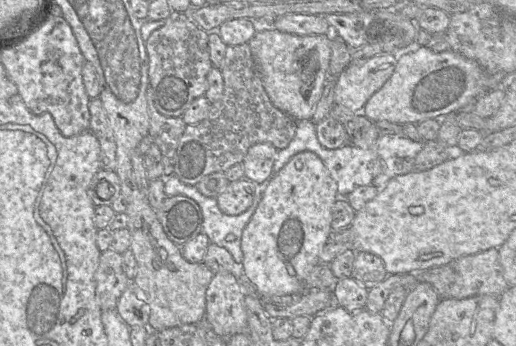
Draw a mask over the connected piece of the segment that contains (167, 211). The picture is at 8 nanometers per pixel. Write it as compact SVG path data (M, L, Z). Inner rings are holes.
M183 195L166 197L162 206L155 210L156 215L168 238L178 246L195 238L202 233L202 211L200 206L191 198Z

